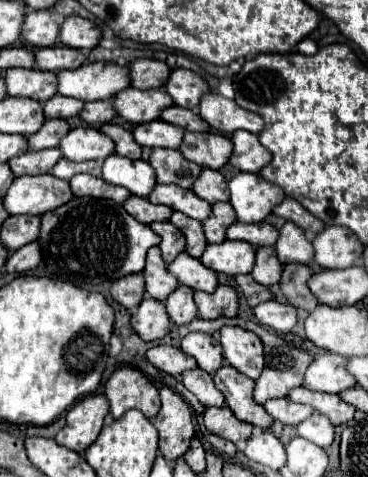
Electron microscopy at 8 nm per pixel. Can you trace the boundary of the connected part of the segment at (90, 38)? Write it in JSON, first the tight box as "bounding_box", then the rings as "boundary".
{"bounding_box":[59,16,101,50],"boundary":[[[67,16],[59,30],[59,40],[69,48],[91,50],[97,46],[99,38],[101,38],[101,30],[91,20],[79,16]]]}

